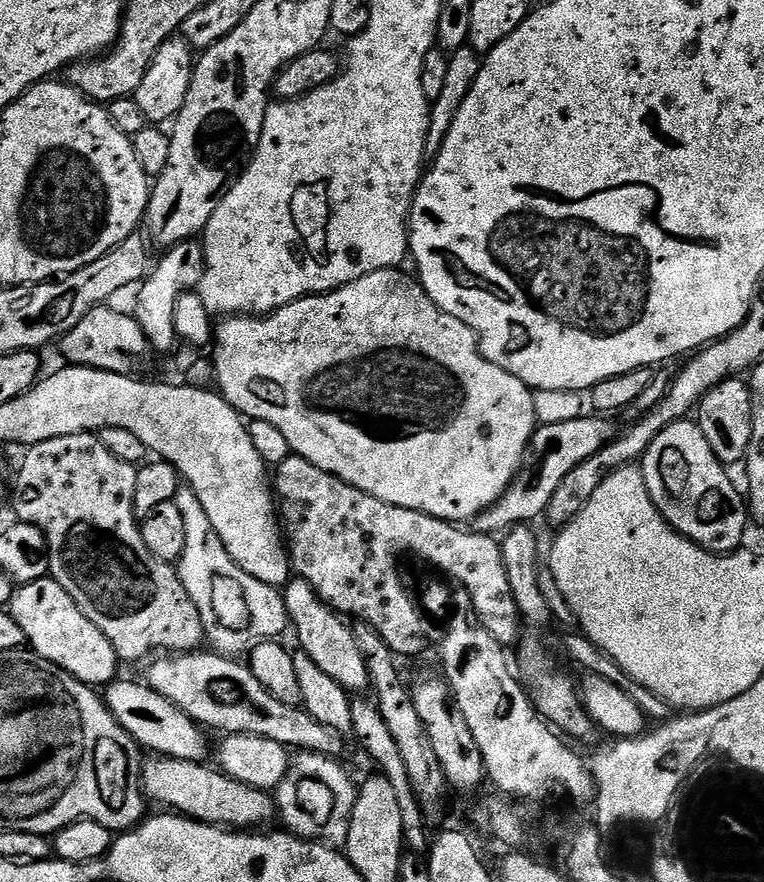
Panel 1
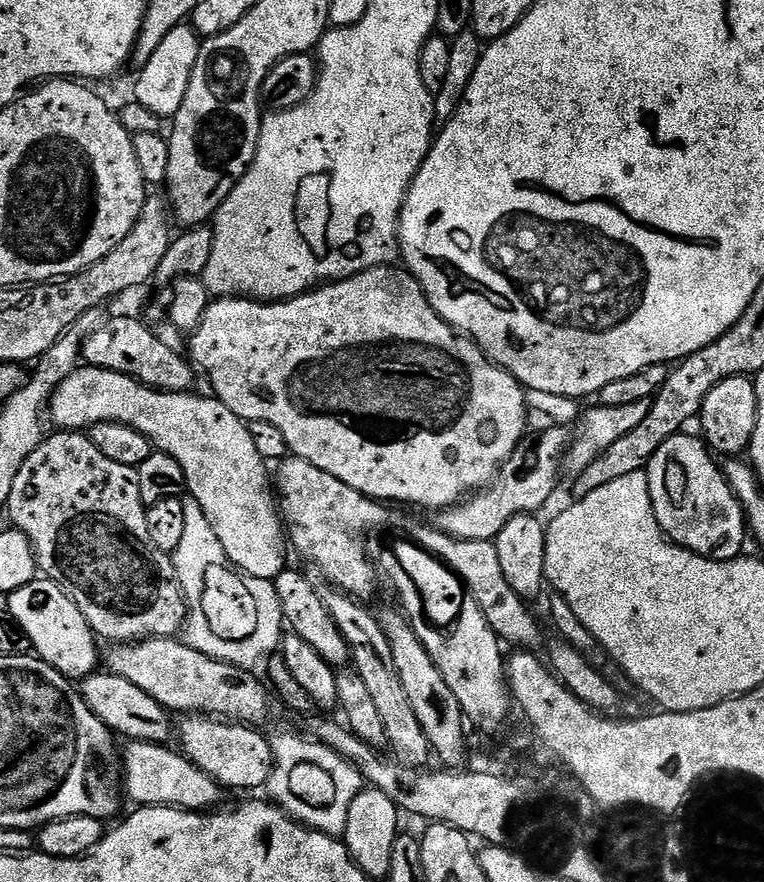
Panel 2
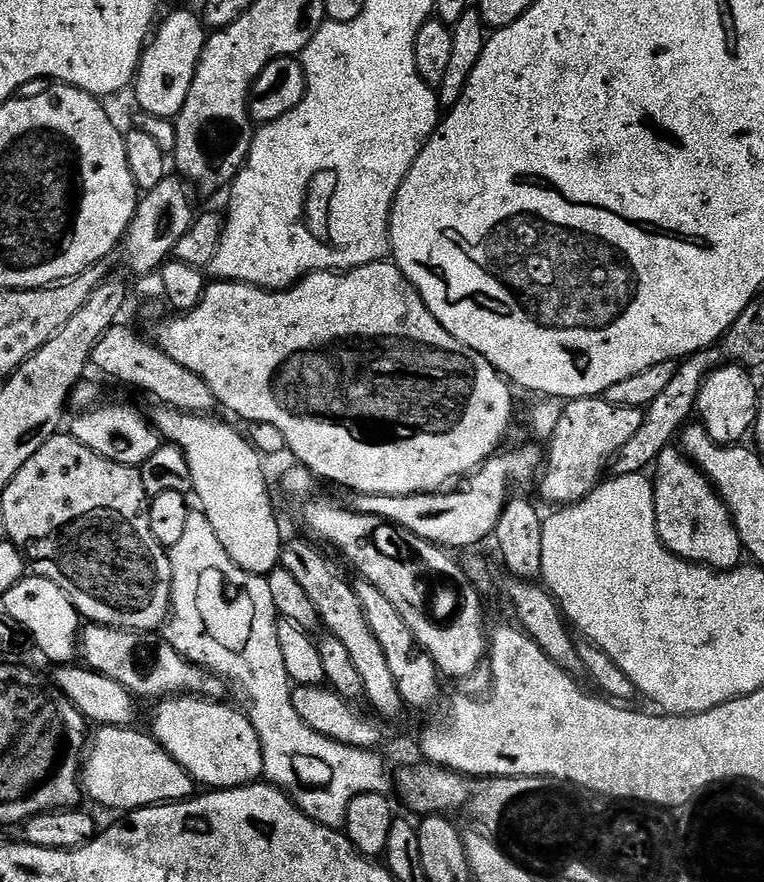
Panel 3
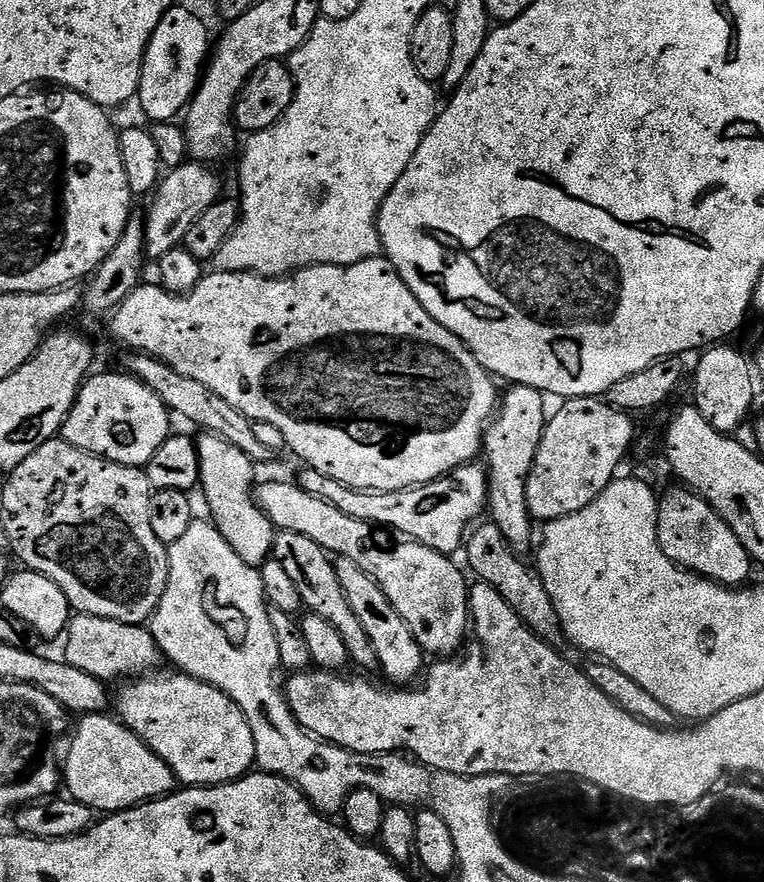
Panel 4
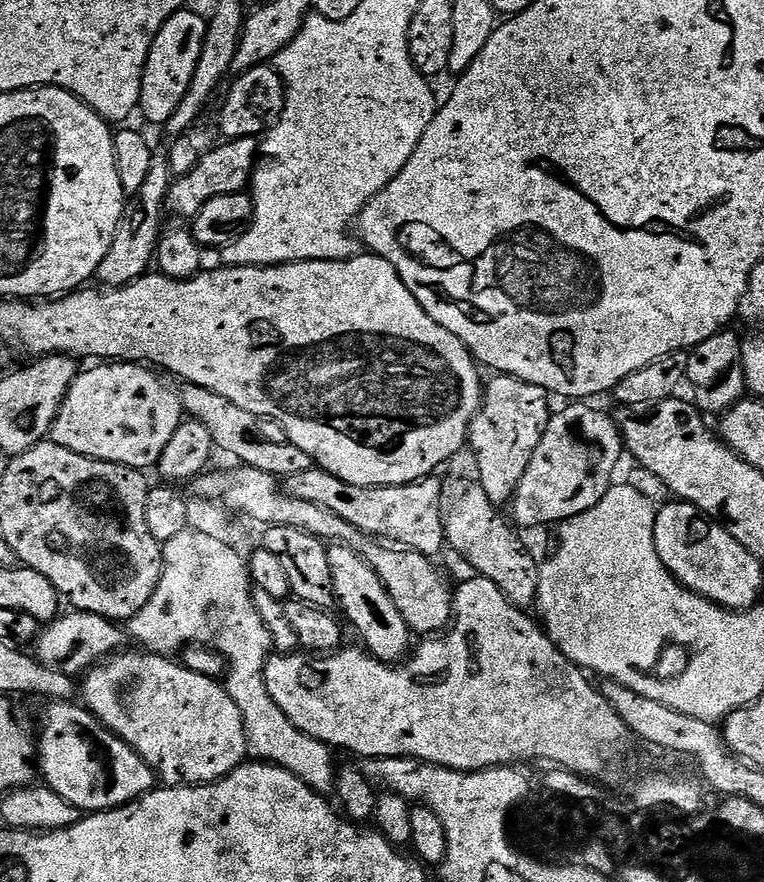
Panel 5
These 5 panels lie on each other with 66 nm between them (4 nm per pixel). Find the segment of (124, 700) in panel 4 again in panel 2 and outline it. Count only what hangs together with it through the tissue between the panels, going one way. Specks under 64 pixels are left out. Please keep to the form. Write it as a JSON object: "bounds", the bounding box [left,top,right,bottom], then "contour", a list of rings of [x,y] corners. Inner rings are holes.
{"bounds":[178,714,272,789],"contour":[[[188,714],[183,717],[184,720],[178,724],[178,740],[180,736],[179,747],[183,755],[192,761],[194,766],[198,766],[210,778],[214,778],[216,783],[225,789],[231,788],[260,788],[263,789],[268,783],[272,773],[272,745],[269,737],[263,736],[263,731],[247,724],[237,724],[235,722],[225,722],[219,718],[209,718],[199,714]]]}

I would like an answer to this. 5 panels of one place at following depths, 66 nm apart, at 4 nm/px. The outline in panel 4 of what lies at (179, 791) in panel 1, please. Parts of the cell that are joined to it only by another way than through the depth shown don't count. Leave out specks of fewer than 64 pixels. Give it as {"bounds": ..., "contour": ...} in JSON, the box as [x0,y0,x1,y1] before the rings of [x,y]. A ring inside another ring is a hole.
{"bounds":[62,714,178,814],"contour":[[[84,714],[79,717],[80,725],[71,733],[72,741],[68,744],[68,753],[63,753],[62,756],[62,784],[66,789],[68,787],[67,795],[73,800],[82,802],[86,806],[90,806],[93,813],[96,814],[111,814],[113,812],[124,812],[127,808],[135,808],[137,804],[147,804],[150,800],[159,800],[161,796],[167,796],[178,788],[178,781],[176,775],[170,770],[170,766],[166,766],[166,762],[162,762],[162,758],[158,758],[158,754],[154,754],[150,750],[150,746],[146,746],[135,734],[133,734],[125,724],[121,724],[119,719],[113,718],[108,714]]]}

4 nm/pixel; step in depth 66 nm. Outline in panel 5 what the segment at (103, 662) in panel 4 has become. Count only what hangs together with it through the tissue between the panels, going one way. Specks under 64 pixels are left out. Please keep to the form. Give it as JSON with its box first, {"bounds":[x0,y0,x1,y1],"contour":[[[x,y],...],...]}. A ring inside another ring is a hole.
{"bounds":[34,610,126,674],"contour":[[[75,610],[66,612],[57,615],[56,619],[41,631],[35,641],[34,655],[41,664],[58,668],[61,672],[69,674],[77,674],[76,672],[84,674],[89,668],[96,667],[101,660],[108,659],[109,656],[125,647],[126,632],[117,621],[89,612]]]}

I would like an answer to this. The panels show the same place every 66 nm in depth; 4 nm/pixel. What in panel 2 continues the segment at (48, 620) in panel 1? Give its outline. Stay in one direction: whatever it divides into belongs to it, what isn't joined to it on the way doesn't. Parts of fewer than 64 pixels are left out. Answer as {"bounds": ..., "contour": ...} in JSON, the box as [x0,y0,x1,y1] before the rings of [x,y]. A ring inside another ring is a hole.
{"bounds":[6,578,102,678],"contour":[[[47,578],[31,580],[26,586],[7,593],[6,600],[7,615],[13,616],[18,626],[26,630],[35,655],[41,660],[69,678],[83,678],[97,671],[99,664],[96,663],[102,660],[102,652],[96,649],[98,637],[86,622],[82,610],[74,606],[74,602],[56,583]]]}

